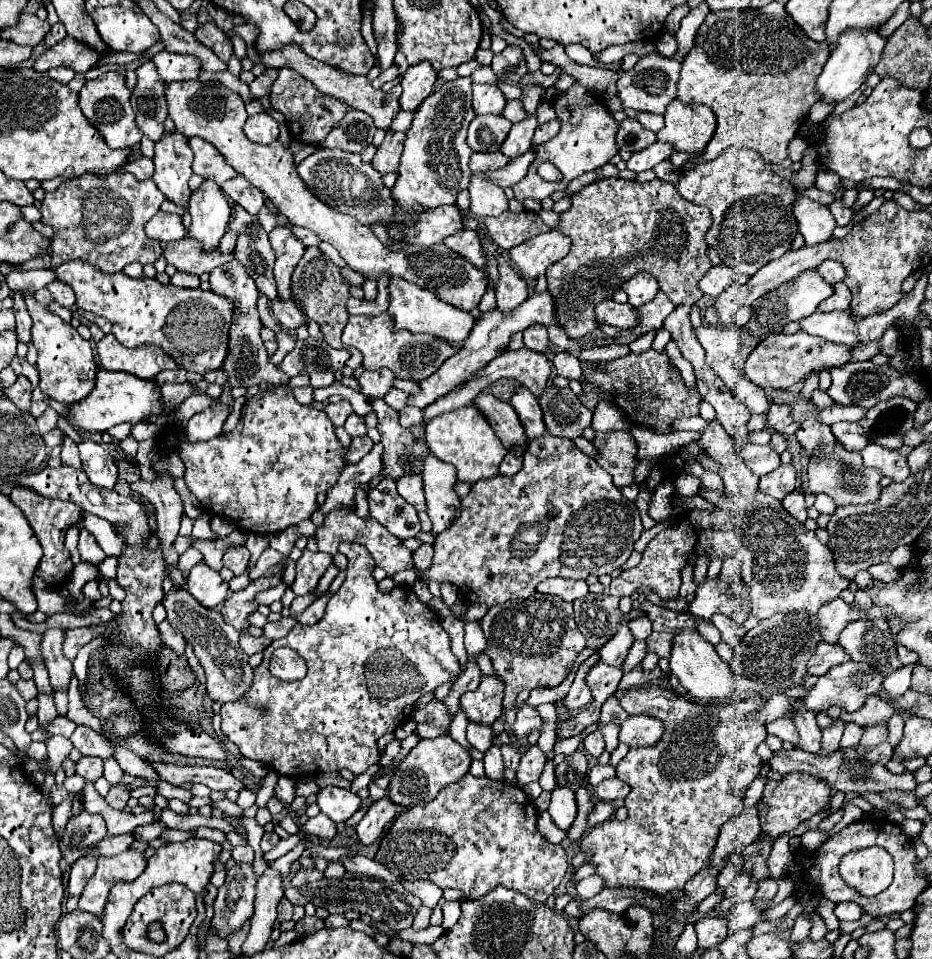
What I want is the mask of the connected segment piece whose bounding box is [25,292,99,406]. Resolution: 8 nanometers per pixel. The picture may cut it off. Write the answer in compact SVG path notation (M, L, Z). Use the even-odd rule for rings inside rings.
M25 292L25 302L27 302L27 310L33 318L33 344L37 348L37 370L39 370L39 388L51 398L57 400L61 404L75 404L75 400L83 400L83 396L91 394L91 388L95 386L95 372L99 370L97 362L95 362L95 350L91 346L91 342L83 340L79 336L79 332L63 322L59 316L51 314L43 304L33 300L33 294ZM35 322L41 322L35 330Z

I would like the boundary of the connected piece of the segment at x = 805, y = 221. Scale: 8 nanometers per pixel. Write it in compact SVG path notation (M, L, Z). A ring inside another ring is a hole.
M797 196L793 204L793 214L799 222L799 232L803 234L807 246L831 240L835 218L831 216L827 206L805 196Z

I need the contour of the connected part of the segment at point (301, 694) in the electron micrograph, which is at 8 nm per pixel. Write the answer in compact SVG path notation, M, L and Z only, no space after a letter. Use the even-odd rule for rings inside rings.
M343 542L339 546L339 552L343 552L349 560L347 564L347 578L343 582L343 586L331 596L327 608L325 608L325 616L313 624L313 626L307 626L307 624L295 624L289 634L285 638L279 638L279 640L273 640L265 650L265 658L261 662L259 668L255 668L255 678L253 678L253 684L251 688L241 696L241 700L235 700L235 702L227 702L221 706L221 718L223 718L223 724L221 724L221 730L223 734L239 748L239 752L251 760L257 760L257 762L263 762L263 764L269 764L273 766L279 774L283 776L291 776L291 778L297 778L301 774L315 774L315 772L337 772L341 768L347 768L351 770L353 774L361 774L365 770L369 770L373 764L379 764L381 760L381 754L379 754L379 746L377 746L377 740L387 734L387 732L393 732L399 724L407 722L411 718L411 708L413 704L427 692L433 692L439 684L443 682L449 682L453 678L459 676L459 660L453 656L451 648L449 648L449 634L441 628L441 622L439 622L439 616L427 606L427 604L421 604L415 596L415 592L407 586L395 586L391 592L381 592L377 588L377 582L373 580L373 558L371 554L367 552L365 546L359 546L359 544L353 544L353 542ZM279 646L287 646L287 648L293 648L305 662L307 662L307 676L299 682L283 682L275 676L271 676L267 664L273 656L273 652L279 648Z

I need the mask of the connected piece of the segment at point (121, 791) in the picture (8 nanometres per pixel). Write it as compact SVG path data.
M115 784L111 786L109 794L107 794L107 798L105 798L111 807L123 810L125 806L127 806L130 793L125 786L129 785Z

